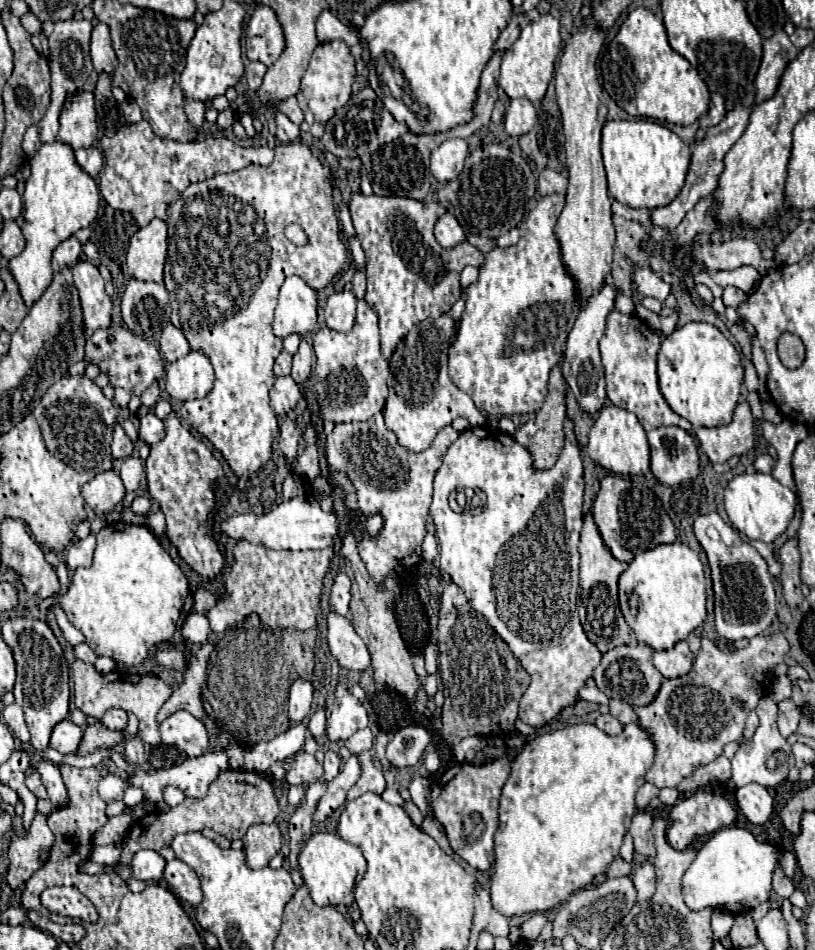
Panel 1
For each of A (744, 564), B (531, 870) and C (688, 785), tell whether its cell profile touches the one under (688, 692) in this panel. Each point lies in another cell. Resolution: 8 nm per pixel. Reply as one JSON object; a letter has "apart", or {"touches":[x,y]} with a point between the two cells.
{"A":{"touches":[756,635]},"B":{"touches":[653,743]},"C":{"touches":[695,770]}}

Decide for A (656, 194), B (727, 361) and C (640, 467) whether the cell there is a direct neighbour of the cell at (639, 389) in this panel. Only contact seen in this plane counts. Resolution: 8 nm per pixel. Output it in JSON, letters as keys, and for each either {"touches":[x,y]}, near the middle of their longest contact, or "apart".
{"A":"apart","B":{"touches":[663,395]},"C":{"touches":[631,413]}}

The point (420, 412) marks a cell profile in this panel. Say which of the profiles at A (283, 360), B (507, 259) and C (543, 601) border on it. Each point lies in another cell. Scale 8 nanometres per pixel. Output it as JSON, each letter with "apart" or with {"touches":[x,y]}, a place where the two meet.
{"A":"apart","B":{"touches":[455,384]},"C":{"touches":[478,425]}}

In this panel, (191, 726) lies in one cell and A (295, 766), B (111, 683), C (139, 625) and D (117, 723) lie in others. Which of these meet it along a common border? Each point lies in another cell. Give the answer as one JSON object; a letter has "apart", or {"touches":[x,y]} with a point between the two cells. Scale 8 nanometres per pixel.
{"A":"apart","B":{"touches":[159,733]},"C":"apart","D":"apart"}

